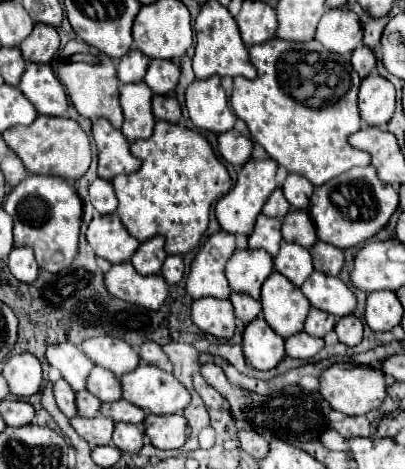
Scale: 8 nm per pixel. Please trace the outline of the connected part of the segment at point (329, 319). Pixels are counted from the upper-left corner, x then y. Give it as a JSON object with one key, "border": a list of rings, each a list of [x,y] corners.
{"border":[[[311,308],[307,320],[305,320],[305,332],[317,338],[323,338],[327,332],[331,332],[335,328],[335,316],[327,314],[323,310]]]}

